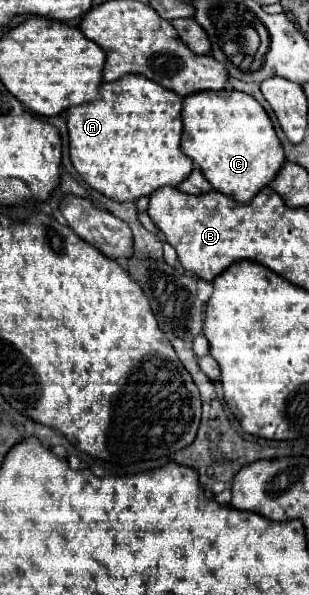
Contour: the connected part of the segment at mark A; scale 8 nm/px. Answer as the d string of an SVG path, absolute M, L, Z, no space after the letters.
M125 75L99 87L99 101L75 105L65 111L69 129L69 155L77 173L99 193L113 201L137 201L163 185L177 187L193 169L193 161L181 153L181 97L143 75Z

